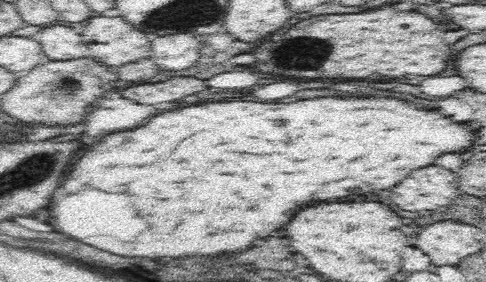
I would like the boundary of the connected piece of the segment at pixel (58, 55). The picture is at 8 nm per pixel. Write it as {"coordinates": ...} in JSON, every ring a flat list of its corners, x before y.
{"coordinates":[[47,25,36,37,49,60,73,60,88,56,88,46,82,34,75,33,69,26]]}

